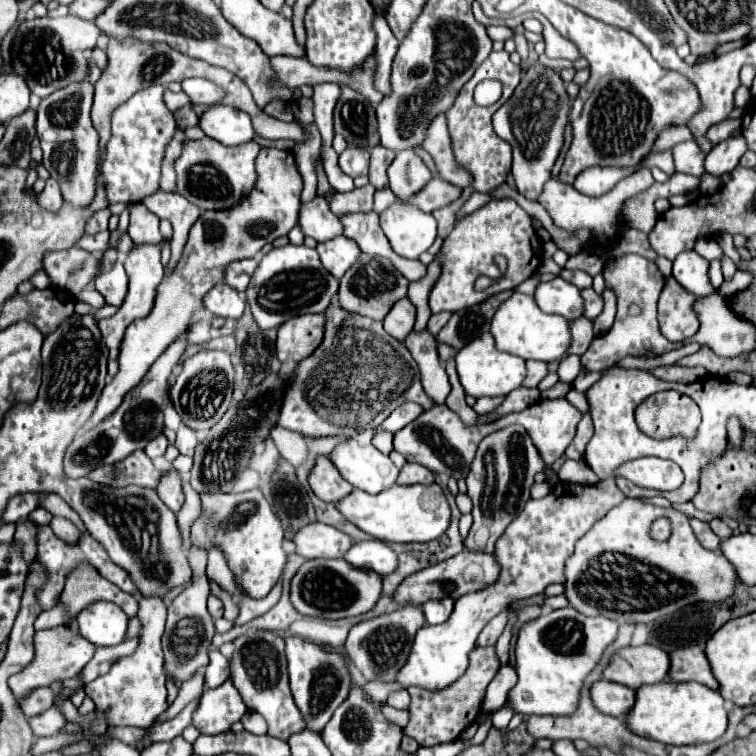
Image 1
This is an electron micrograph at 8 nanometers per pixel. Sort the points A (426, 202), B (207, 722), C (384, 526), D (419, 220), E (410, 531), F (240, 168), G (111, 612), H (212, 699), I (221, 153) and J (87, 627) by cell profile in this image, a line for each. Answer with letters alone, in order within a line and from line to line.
A
B H
C E
D
F I
G J

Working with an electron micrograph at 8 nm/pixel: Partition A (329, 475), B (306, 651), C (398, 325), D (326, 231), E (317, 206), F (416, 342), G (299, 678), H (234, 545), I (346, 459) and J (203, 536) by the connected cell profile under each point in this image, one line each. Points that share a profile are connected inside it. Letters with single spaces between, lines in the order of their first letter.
A
B G
C
D E
F
H J
I

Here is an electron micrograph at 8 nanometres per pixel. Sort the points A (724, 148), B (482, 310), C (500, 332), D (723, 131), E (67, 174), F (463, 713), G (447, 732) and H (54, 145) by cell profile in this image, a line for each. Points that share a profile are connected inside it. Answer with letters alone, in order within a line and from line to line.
A
B
C
D
E H
F G

